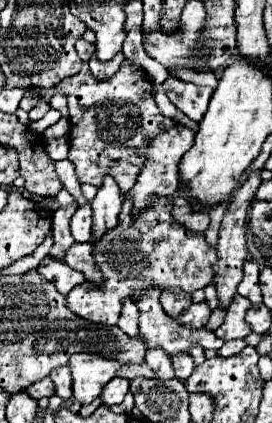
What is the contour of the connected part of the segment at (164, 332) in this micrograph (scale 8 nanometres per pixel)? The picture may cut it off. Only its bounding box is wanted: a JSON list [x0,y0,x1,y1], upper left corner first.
[137,288,223,356]

